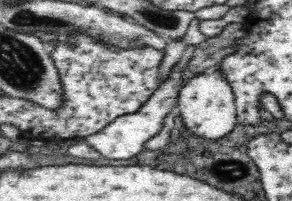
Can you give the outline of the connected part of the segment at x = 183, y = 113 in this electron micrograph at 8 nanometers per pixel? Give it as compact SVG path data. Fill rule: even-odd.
M206 72L189 79L179 90L177 105L174 107L175 115L181 117L183 127L193 136L205 138L205 140L216 141L228 137L235 130L238 122L233 90L223 75L217 72L212 74Z

